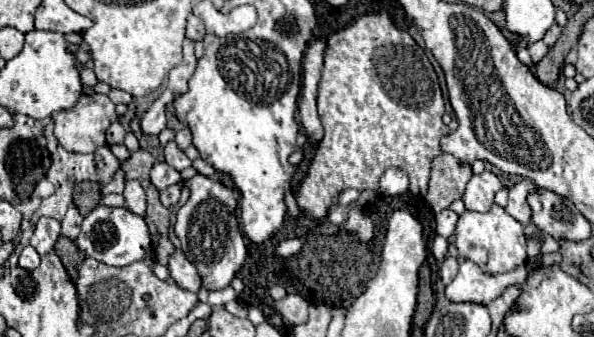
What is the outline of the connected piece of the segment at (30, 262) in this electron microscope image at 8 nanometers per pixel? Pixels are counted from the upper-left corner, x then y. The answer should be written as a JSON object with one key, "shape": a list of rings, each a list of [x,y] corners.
{"shape":[[[25,246],[19,256],[19,266],[25,270],[35,270],[39,266],[39,254],[33,246]]]}

